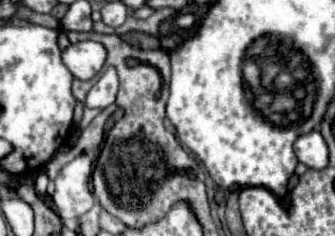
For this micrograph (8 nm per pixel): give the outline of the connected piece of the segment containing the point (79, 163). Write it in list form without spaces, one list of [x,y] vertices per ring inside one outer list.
[[[79,155],[79,157],[75,157],[73,161],[69,161],[69,163],[59,171],[59,175],[55,177],[55,191],[52,196],[55,206],[70,205],[64,203],[72,203],[71,205],[80,205],[80,212],[89,211],[94,204],[94,196],[93,193],[90,193],[91,187],[89,187],[91,171],[93,171],[93,165],[91,165],[91,159],[89,159],[87,155]]]

